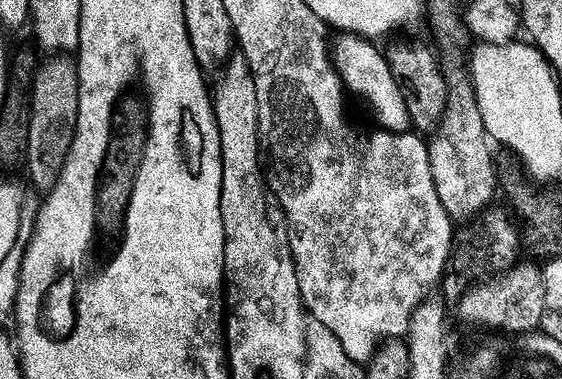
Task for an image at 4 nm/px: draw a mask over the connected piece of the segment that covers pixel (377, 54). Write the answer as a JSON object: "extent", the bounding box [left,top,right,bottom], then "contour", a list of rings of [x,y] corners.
{"extent":[330,33,410,131],"contour":[[[340,33],[334,39],[334,46],[330,51],[330,58],[337,74],[349,92],[357,91],[368,102],[370,110],[376,113],[376,119],[388,131],[404,131],[408,127],[410,112],[406,109],[404,92],[392,70],[388,68],[388,61],[383,50],[375,47],[371,38],[355,33]]]}

